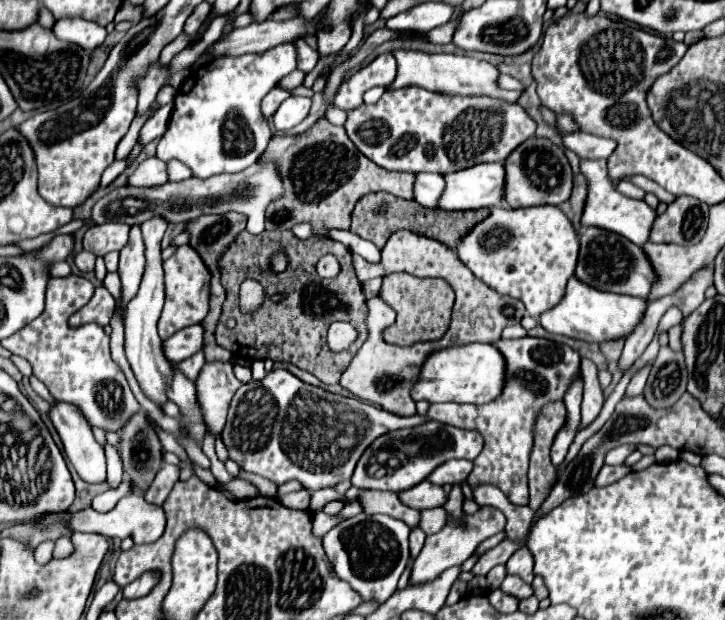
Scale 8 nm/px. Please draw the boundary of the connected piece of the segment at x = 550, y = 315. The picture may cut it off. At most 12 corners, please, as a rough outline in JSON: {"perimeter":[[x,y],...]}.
{"perimeter":[[570,278],[540,316],[552,334],[602,344],[628,338],[642,298]]}

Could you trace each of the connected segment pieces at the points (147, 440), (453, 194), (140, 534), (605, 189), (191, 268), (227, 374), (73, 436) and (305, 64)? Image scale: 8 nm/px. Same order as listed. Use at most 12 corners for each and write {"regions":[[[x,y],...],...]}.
{"regions":[[[144,412],[120,434],[124,478],[144,492],[162,466],[162,444]],[[504,164],[446,174],[444,210],[492,208],[504,200]],[[140,494],[118,500],[110,512],[68,512],[76,532],[156,542],[166,526],[160,506]],[[582,160],[590,180],[582,226],[644,246],[658,212],[622,196],[607,160]],[[184,244],[164,260],[162,340],[200,324],[210,272]],[[206,362],[196,392],[206,426],[222,432],[242,382],[228,362]],[[76,404],[48,414],[66,458],[86,482],[106,480],[104,448]],[[296,40],[298,70],[312,72],[320,60],[304,40]]]}

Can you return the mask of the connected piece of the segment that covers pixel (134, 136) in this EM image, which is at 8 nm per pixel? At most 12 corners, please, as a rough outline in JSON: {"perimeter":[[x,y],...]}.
{"perimeter":[[148,112],[142,118],[134,118],[128,134],[120,140],[116,158],[126,160],[132,146],[138,140]]}

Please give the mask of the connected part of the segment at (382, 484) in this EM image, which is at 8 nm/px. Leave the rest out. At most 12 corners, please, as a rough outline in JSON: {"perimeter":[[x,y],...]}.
{"perimeter":[[436,420],[376,438],[352,486],[400,492],[452,458],[474,460],[476,430]]}

